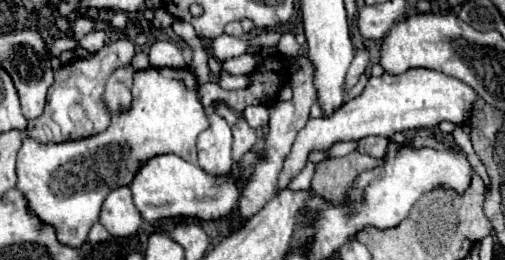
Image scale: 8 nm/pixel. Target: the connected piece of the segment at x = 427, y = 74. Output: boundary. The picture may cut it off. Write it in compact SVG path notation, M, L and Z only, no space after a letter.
M412 68L408 72L402 72L398 76L382 74L380 78L370 78L364 92L348 100L332 120L328 118L312 118L308 124L298 132L292 152L284 162L284 170L280 174L280 188L286 188L292 176L296 176L306 160L310 150L328 150L332 144L340 140L360 140L364 136L386 136L390 138L394 132L406 132L406 130L420 130L436 126L442 120L462 124L470 118L470 110L476 102L476 92L466 86L464 82L446 76L436 70L428 68Z

